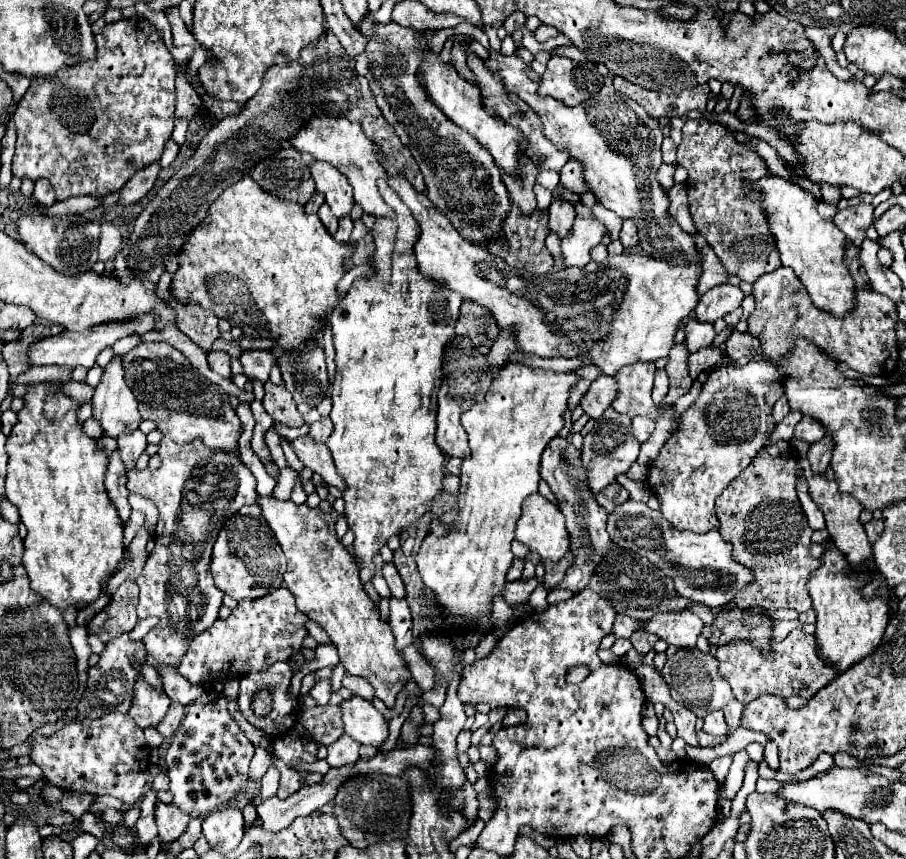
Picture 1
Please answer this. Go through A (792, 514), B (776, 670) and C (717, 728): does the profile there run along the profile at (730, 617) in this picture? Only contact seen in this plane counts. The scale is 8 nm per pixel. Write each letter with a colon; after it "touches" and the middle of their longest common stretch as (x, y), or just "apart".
A: touches (745, 608)
B: touches (743, 637)
C: apart

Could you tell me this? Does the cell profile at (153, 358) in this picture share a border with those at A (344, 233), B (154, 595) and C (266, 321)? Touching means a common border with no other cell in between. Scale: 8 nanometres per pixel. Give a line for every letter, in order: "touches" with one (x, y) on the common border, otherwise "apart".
A: apart
B: touches (199, 441)
C: apart

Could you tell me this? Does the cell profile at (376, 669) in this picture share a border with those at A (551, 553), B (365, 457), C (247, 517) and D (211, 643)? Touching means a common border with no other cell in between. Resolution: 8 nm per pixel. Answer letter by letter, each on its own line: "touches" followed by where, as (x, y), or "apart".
A: apart
B: touches (359, 569)
C: touches (276, 540)
D: touches (296, 603)

